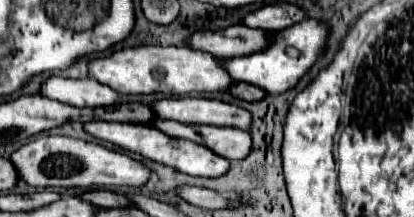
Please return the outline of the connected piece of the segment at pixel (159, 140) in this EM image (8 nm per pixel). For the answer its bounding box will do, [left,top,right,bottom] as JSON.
[85,122,231,178]

